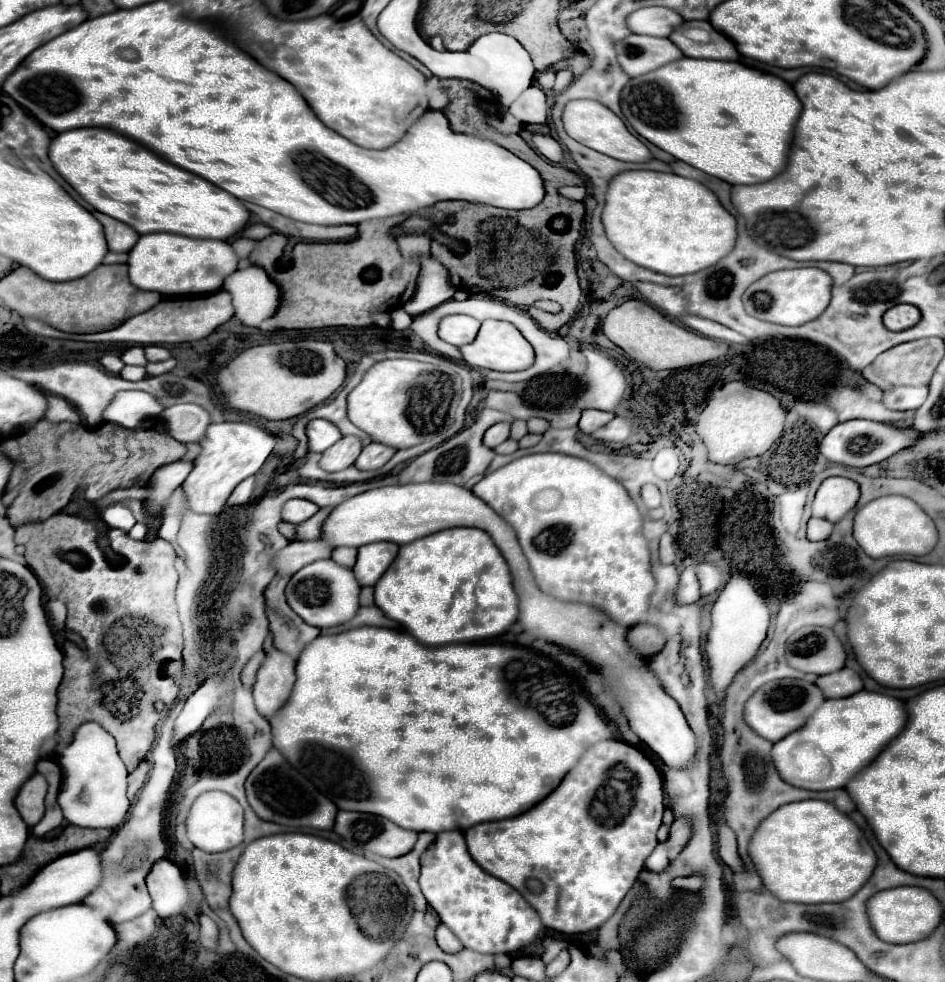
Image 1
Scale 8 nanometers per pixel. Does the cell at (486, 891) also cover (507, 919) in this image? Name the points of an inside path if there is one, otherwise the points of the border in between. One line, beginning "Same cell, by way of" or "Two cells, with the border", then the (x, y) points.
Same cell, by way of (499, 906)

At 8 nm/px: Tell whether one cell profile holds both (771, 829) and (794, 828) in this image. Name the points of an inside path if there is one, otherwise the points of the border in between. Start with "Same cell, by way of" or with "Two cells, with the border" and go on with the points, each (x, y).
Same cell, by way of (783, 829)

